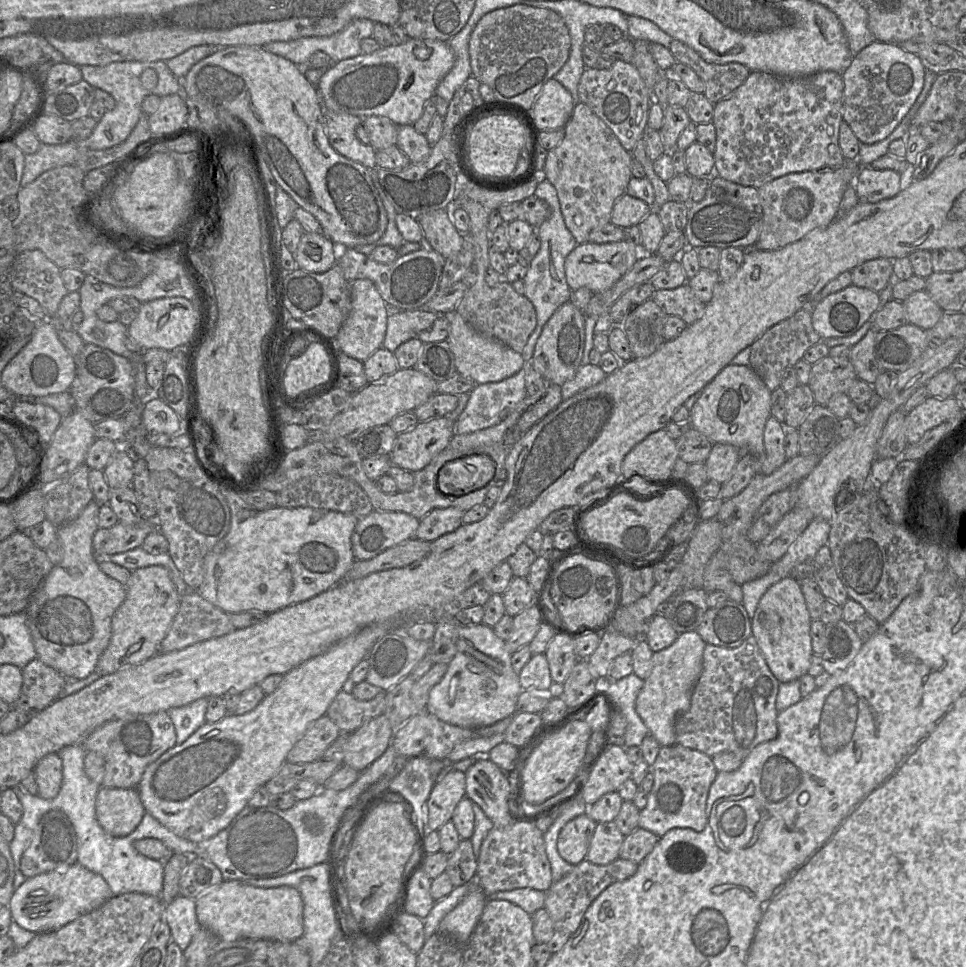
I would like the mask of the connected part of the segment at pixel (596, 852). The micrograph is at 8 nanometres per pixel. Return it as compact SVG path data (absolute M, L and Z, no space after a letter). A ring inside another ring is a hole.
M613 822L597 823L586 860L596 865L608 865L619 858L624 835Z

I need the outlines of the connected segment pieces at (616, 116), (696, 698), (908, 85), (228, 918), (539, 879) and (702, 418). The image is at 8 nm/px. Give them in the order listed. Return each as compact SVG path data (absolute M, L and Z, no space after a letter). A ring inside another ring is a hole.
M614 61L608 69L586 68L581 76L579 99L613 131L623 148L632 152L648 127L651 91L631 62Z
M753 636L735 648L706 644L702 672L692 693L690 708L675 720L676 744L702 752L710 758L720 752L731 752L743 760L756 746L777 737L778 690L779 681L769 669Z
M875 40L853 56L849 67L842 72L843 120L861 143L875 144L895 130L921 93L925 72L926 68L920 58L916 54L903 50L896 43Z
M242 880L223 881L197 897L195 906L200 926L227 942L241 938L287 942L303 935L303 900L290 886L260 888Z
M515 822L505 827L494 827L483 841L477 859L476 884L488 897L499 891L533 888L546 892L552 884L543 832L535 824Z
M730 363L701 391L700 398L690 410L692 428L702 433L713 444L731 444L742 451L747 449L757 457L764 451L764 427L771 416L771 393L750 366Z

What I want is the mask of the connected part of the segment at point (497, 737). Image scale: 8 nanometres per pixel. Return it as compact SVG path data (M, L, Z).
M514 715L493 724L494 735L492 737L476 738L458 744L448 755L446 759L448 764L453 764L466 758L480 759L487 756L495 746L504 742L504 733L513 717Z

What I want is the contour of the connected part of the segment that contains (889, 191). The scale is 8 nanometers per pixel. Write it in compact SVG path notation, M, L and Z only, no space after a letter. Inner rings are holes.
M871 166L860 167L855 180L855 189L859 201L877 203L896 196L903 188L903 176L898 172L878 170Z

